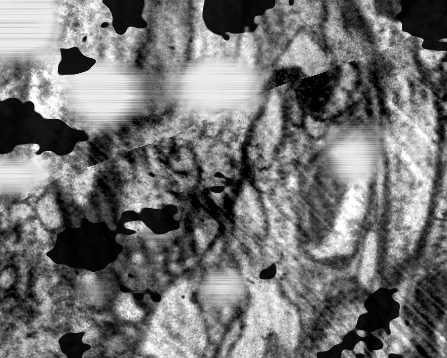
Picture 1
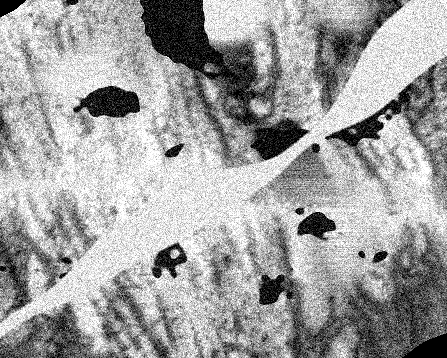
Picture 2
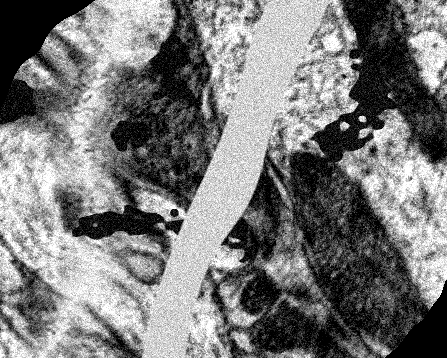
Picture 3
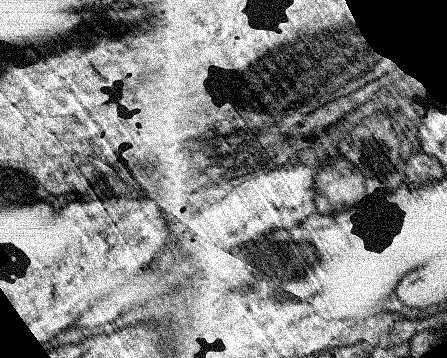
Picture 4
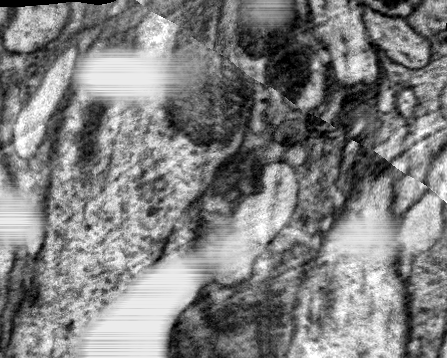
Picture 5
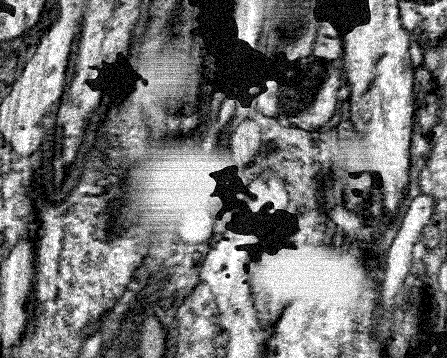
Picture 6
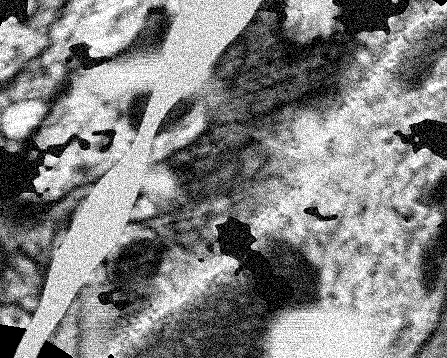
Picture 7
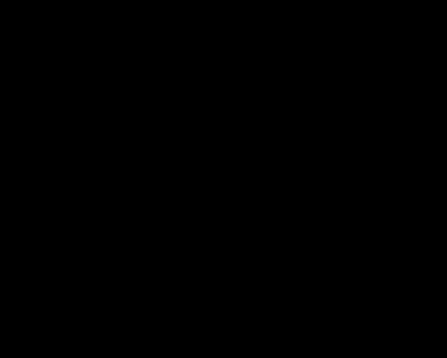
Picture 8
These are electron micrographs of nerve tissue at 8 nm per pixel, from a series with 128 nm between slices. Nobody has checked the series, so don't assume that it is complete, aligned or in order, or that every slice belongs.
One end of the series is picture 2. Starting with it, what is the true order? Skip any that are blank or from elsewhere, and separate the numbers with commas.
2, 1, 6, 5, 7, 3, 4

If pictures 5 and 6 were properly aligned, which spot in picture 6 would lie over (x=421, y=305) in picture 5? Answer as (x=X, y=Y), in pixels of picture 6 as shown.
(x=413, y=290)

